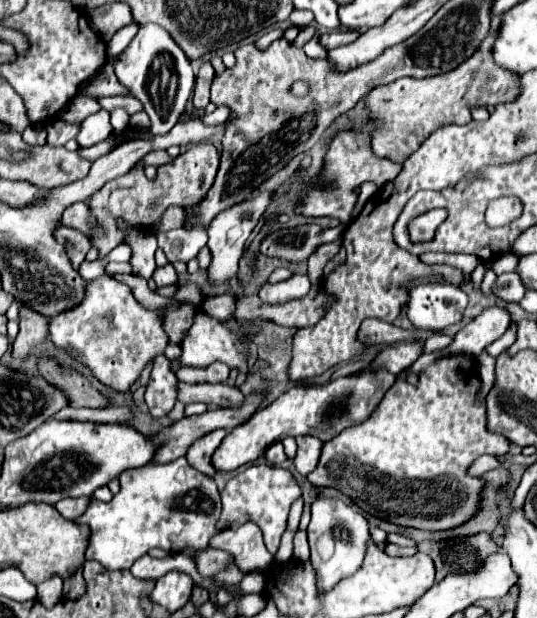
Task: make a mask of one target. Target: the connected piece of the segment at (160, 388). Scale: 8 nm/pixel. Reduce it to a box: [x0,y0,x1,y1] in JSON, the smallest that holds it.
[144,355,178,417]

